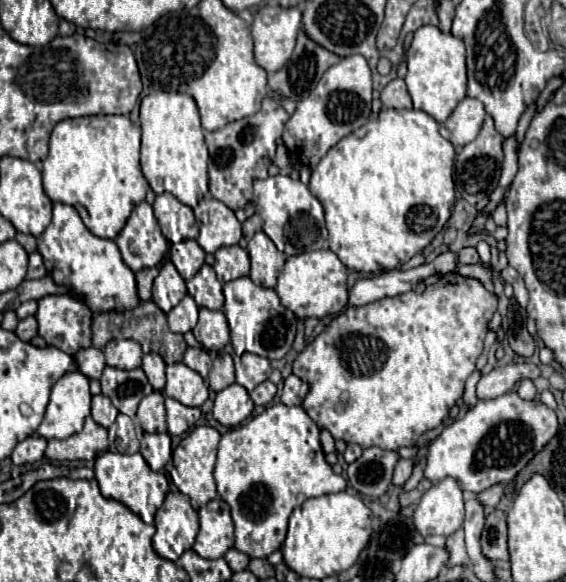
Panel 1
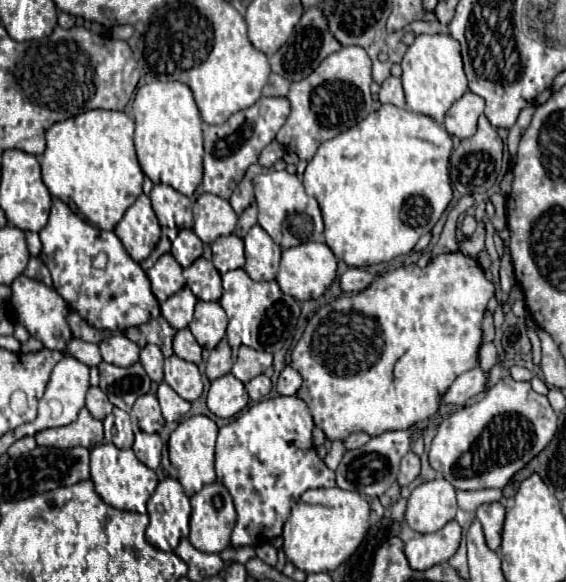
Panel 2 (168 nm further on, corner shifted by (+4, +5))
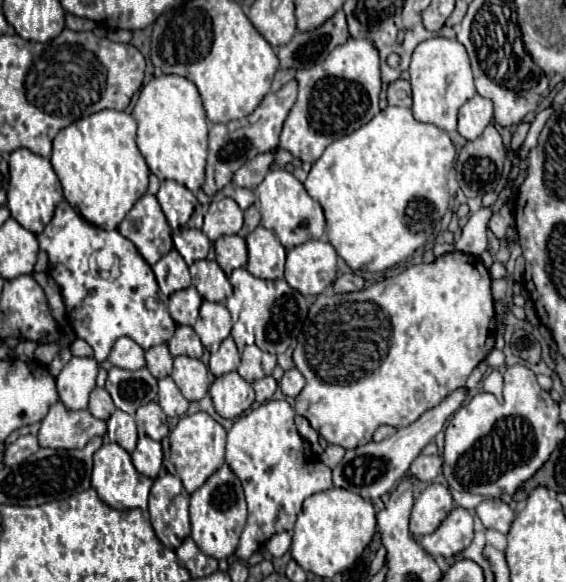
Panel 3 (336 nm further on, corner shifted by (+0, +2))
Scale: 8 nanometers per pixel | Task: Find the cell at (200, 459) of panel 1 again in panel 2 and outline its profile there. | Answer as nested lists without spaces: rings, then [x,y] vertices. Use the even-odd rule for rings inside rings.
[[[195,415],[181,421],[169,437],[169,459],[171,465],[177,469],[177,479],[183,485],[187,497],[193,497],[205,485],[215,481],[215,467],[213,467],[215,439],[217,439],[217,425],[213,419],[205,415]]]

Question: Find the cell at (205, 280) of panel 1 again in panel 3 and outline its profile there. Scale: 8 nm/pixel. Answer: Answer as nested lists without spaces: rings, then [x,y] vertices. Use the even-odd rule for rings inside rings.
[[[197,260],[191,264],[191,276],[193,286],[197,292],[209,300],[209,302],[223,302],[233,294],[233,288],[225,276],[225,272],[219,268],[213,260]]]

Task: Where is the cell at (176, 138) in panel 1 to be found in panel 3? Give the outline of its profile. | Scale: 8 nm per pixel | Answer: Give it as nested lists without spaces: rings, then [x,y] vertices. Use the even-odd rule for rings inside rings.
[[[163,74],[145,84],[133,108],[133,118],[139,124],[137,146],[147,160],[149,170],[159,180],[175,180],[197,192],[205,182],[205,158],[208,154],[206,113],[201,106],[197,86],[175,74]]]

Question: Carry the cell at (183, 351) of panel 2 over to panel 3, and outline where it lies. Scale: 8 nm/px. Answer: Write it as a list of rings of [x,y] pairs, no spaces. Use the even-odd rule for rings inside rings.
[[[177,326],[173,338],[167,342],[171,356],[191,356],[191,358],[201,358],[203,354],[203,346],[199,336],[195,334],[195,330],[191,326]]]

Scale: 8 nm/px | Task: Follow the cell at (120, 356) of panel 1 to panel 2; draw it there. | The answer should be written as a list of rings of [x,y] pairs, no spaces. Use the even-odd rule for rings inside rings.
[[[125,335],[109,337],[99,347],[101,347],[103,361],[113,363],[117,367],[129,367],[139,361],[139,347]]]

